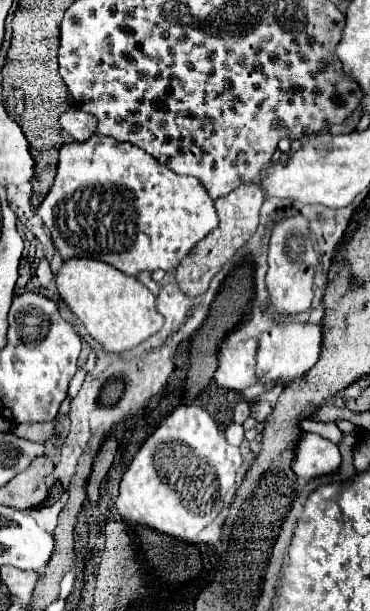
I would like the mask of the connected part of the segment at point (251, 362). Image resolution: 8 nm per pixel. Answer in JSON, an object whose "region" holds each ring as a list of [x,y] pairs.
{"region":[[[243,340],[235,346],[221,344],[219,348],[219,368],[215,372],[215,382],[221,388],[241,392],[249,384],[255,384],[255,352],[257,340]]]}

